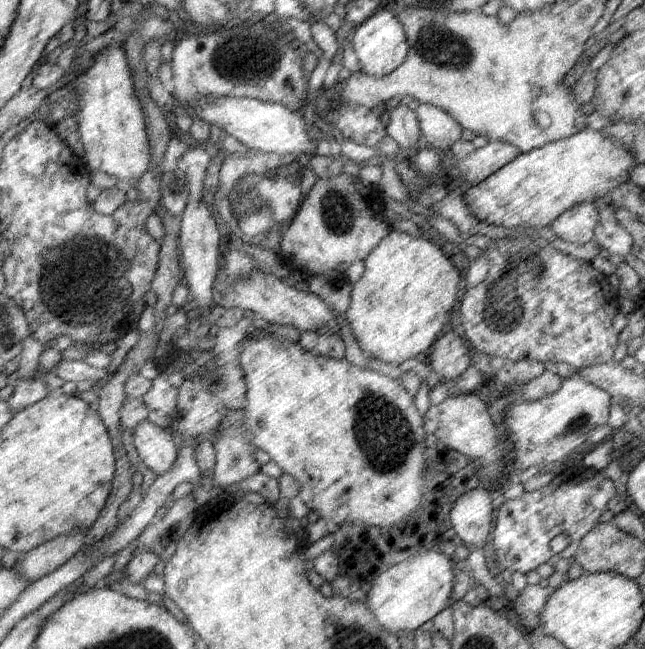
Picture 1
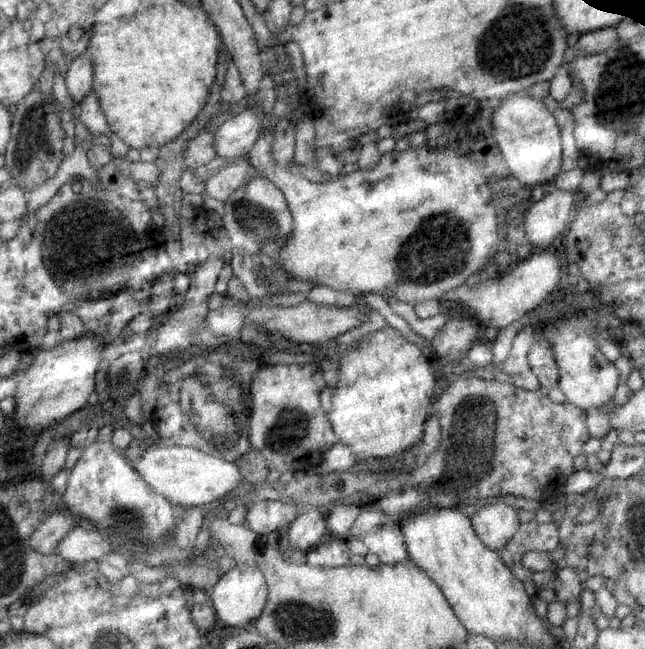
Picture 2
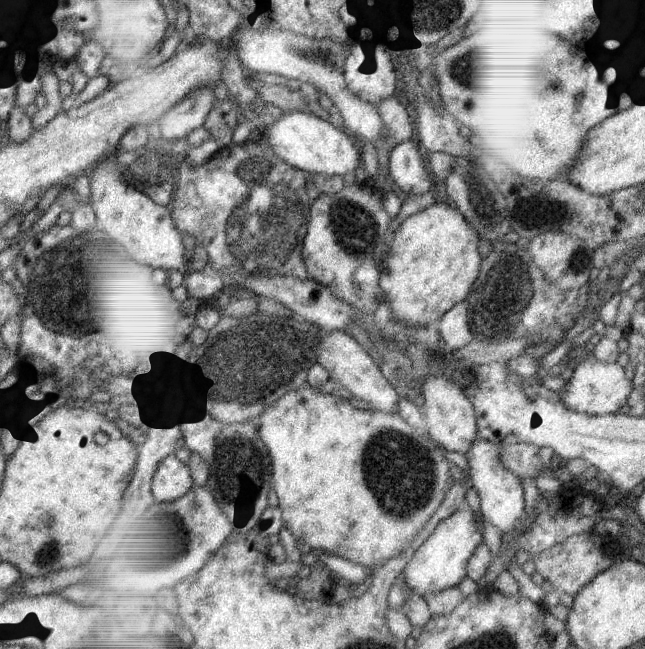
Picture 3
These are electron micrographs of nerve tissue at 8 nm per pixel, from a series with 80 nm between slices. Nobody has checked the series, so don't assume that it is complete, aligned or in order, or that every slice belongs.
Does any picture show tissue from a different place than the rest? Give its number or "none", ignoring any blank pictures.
none

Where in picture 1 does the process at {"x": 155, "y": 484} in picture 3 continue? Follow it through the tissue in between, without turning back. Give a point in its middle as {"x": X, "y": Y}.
{"x": 155, "y": 448}

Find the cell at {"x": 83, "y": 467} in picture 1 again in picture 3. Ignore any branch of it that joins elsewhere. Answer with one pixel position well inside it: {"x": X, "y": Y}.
{"x": 62, "y": 488}

